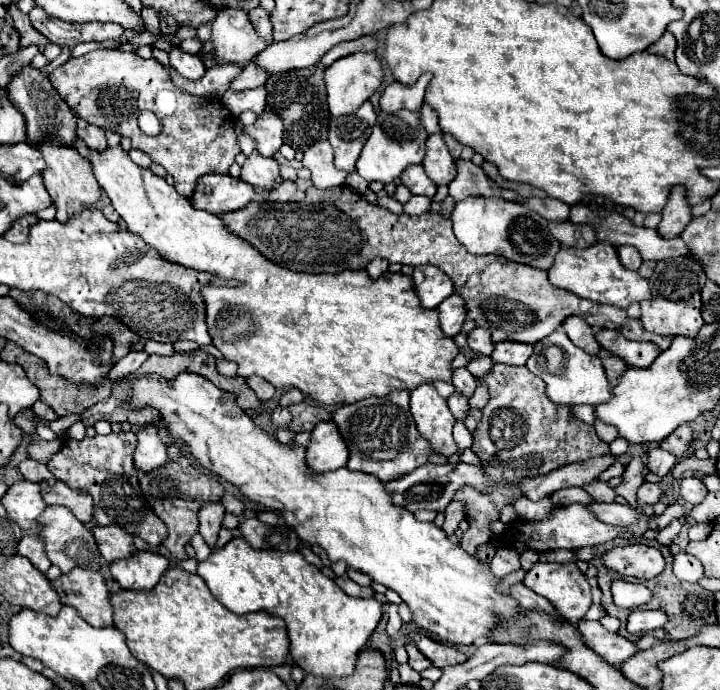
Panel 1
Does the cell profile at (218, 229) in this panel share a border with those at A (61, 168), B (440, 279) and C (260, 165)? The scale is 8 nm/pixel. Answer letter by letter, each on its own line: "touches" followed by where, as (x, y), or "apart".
A: touches (96, 179)
B: touches (418, 298)
C: apart

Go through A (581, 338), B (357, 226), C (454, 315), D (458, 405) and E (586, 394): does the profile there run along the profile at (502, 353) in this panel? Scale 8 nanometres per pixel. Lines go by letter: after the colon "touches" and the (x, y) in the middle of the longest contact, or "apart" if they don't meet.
A: apart
B: touches (514, 341)
C: apart
D: apart
E: touches (529, 355)

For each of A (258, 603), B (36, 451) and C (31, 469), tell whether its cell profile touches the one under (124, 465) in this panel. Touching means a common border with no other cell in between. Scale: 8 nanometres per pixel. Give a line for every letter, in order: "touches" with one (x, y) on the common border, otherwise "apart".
A: apart
B: touches (55, 453)
C: touches (50, 471)

